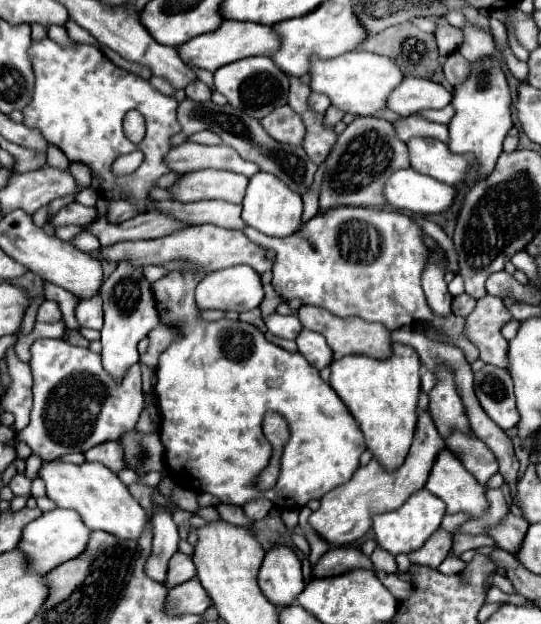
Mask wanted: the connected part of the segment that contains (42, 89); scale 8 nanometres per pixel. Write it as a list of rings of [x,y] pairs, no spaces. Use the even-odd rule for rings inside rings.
[[[47,37],[43,41],[33,41],[31,57],[37,81],[33,101],[23,109],[23,123],[39,129],[47,143],[59,147],[69,161],[89,165],[93,175],[103,179],[103,189],[121,185],[123,199],[149,199],[149,189],[145,189],[145,185],[155,185],[155,181],[167,173],[163,157],[171,149],[169,137],[181,131],[175,117],[177,101],[159,95],[149,81],[119,71],[119,67],[93,45],[59,47]],[[129,109],[137,109],[145,117],[147,133],[139,145],[131,143],[123,133],[123,117]],[[135,149],[145,153],[141,167],[131,175],[113,175],[113,161]]]

